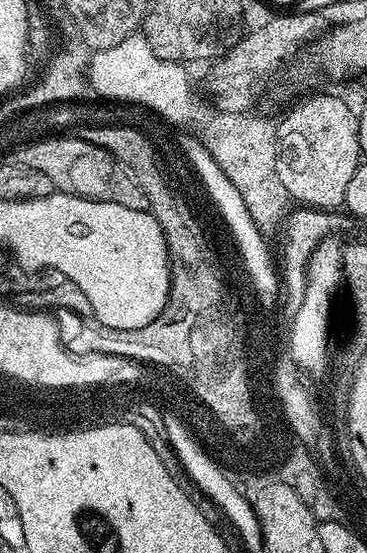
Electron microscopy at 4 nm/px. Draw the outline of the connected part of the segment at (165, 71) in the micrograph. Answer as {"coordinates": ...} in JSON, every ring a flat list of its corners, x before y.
{"coordinates":[[133,36,115,44,114,48,100,51,92,57,90,63,96,86,111,94,114,100,132,102,137,107,146,102,171,115,172,119,182,120,184,114,191,112,196,94,192,82,183,65,178,62,167,62,154,54,148,41,142,36]]}

